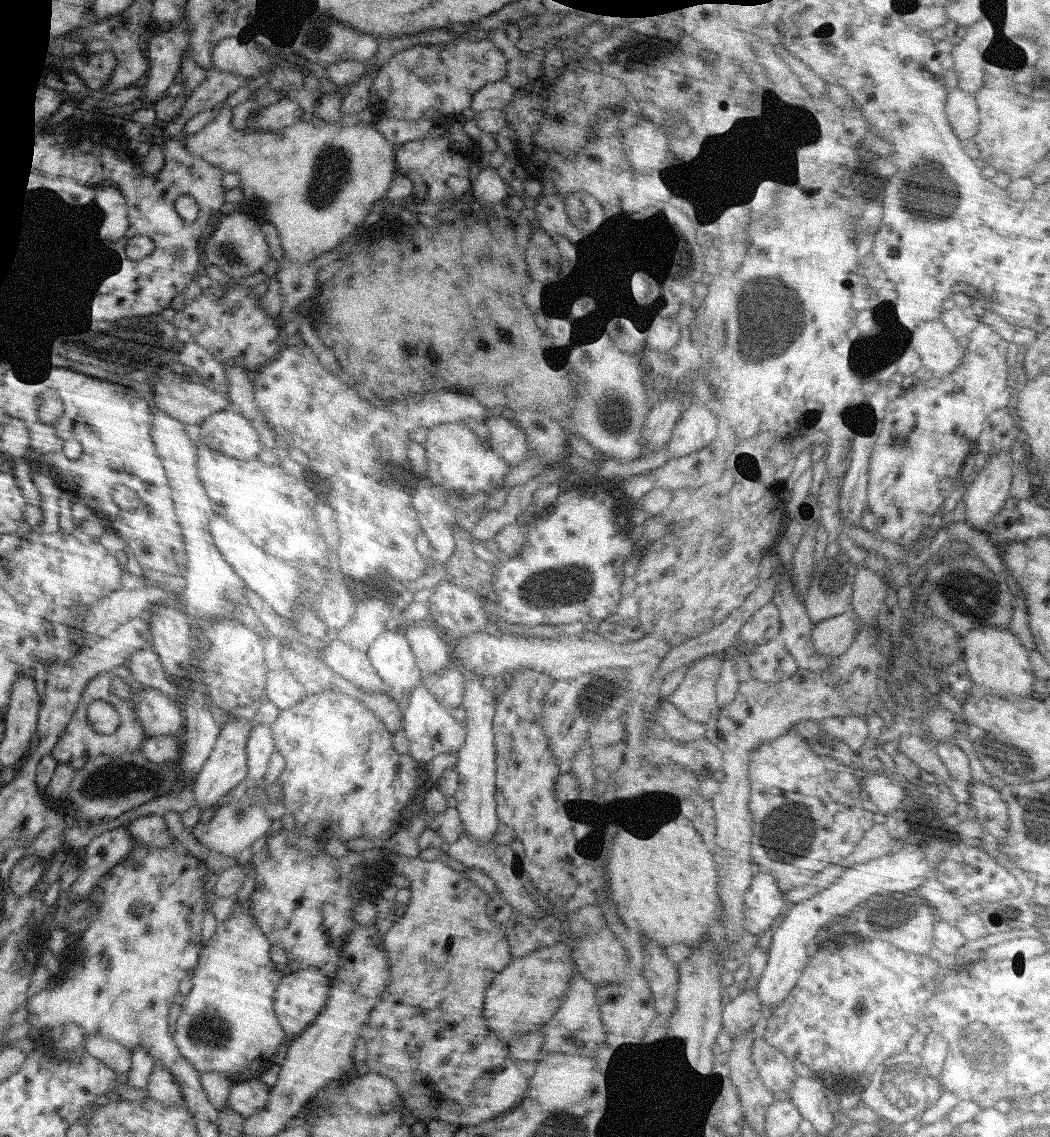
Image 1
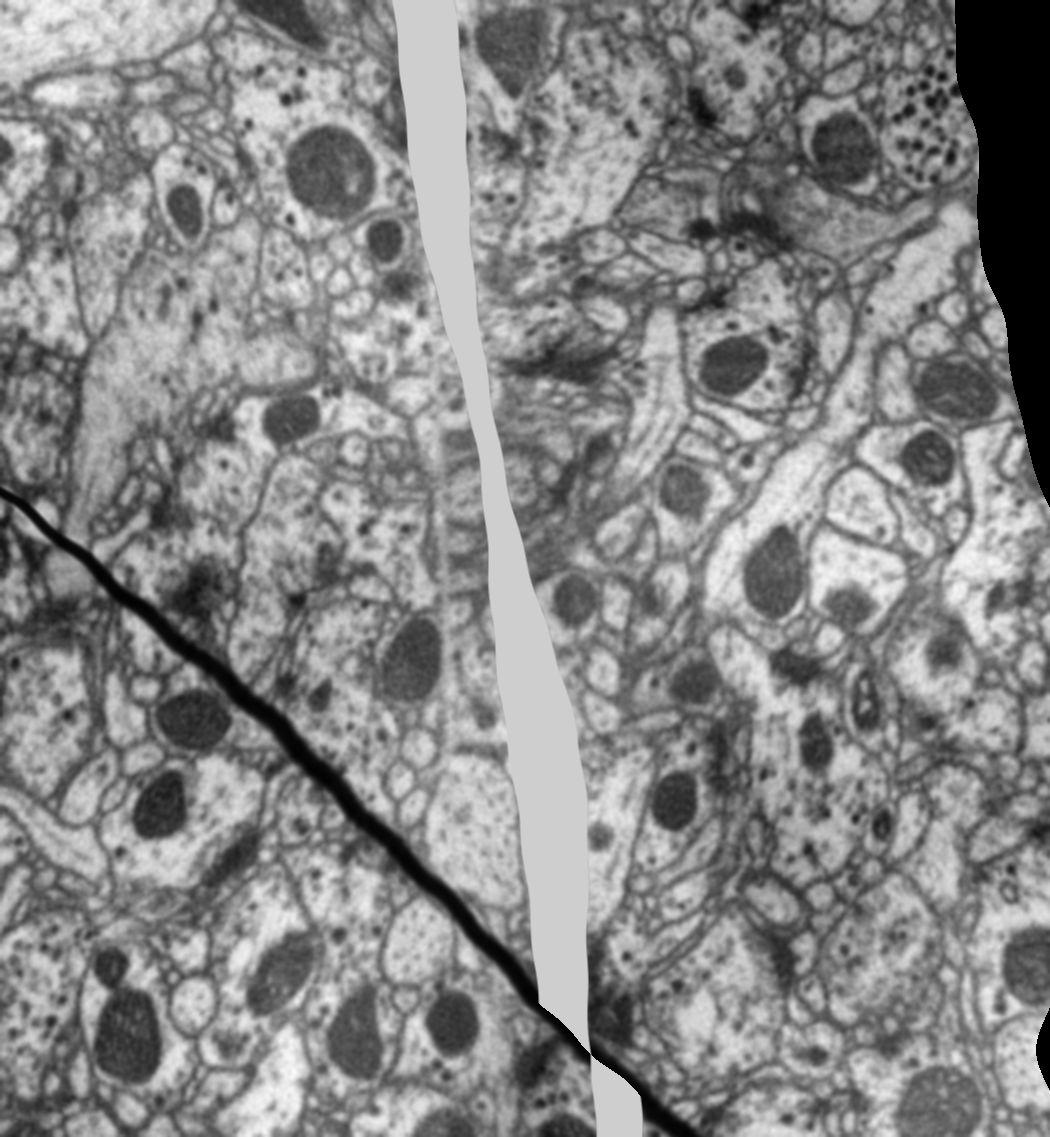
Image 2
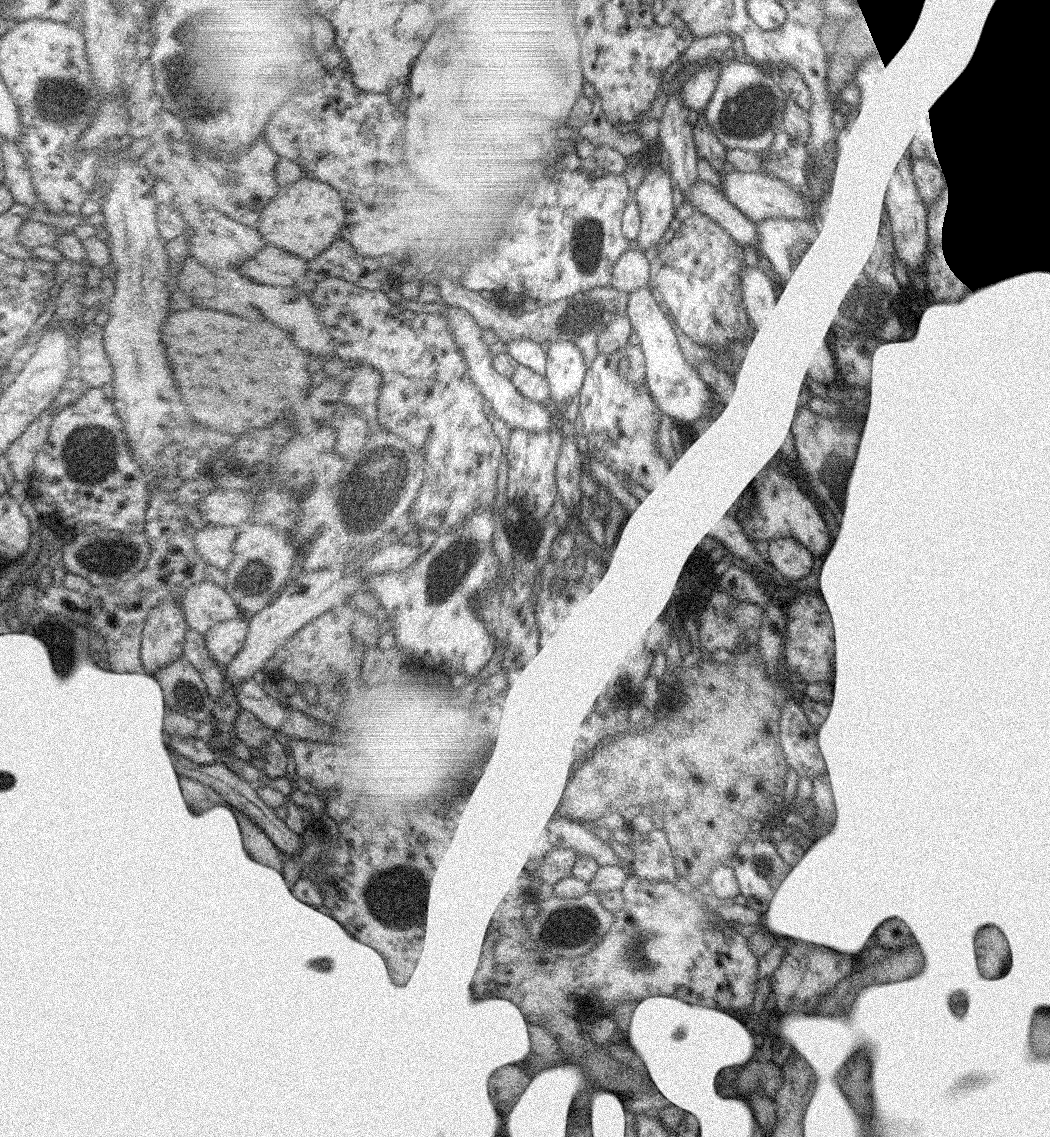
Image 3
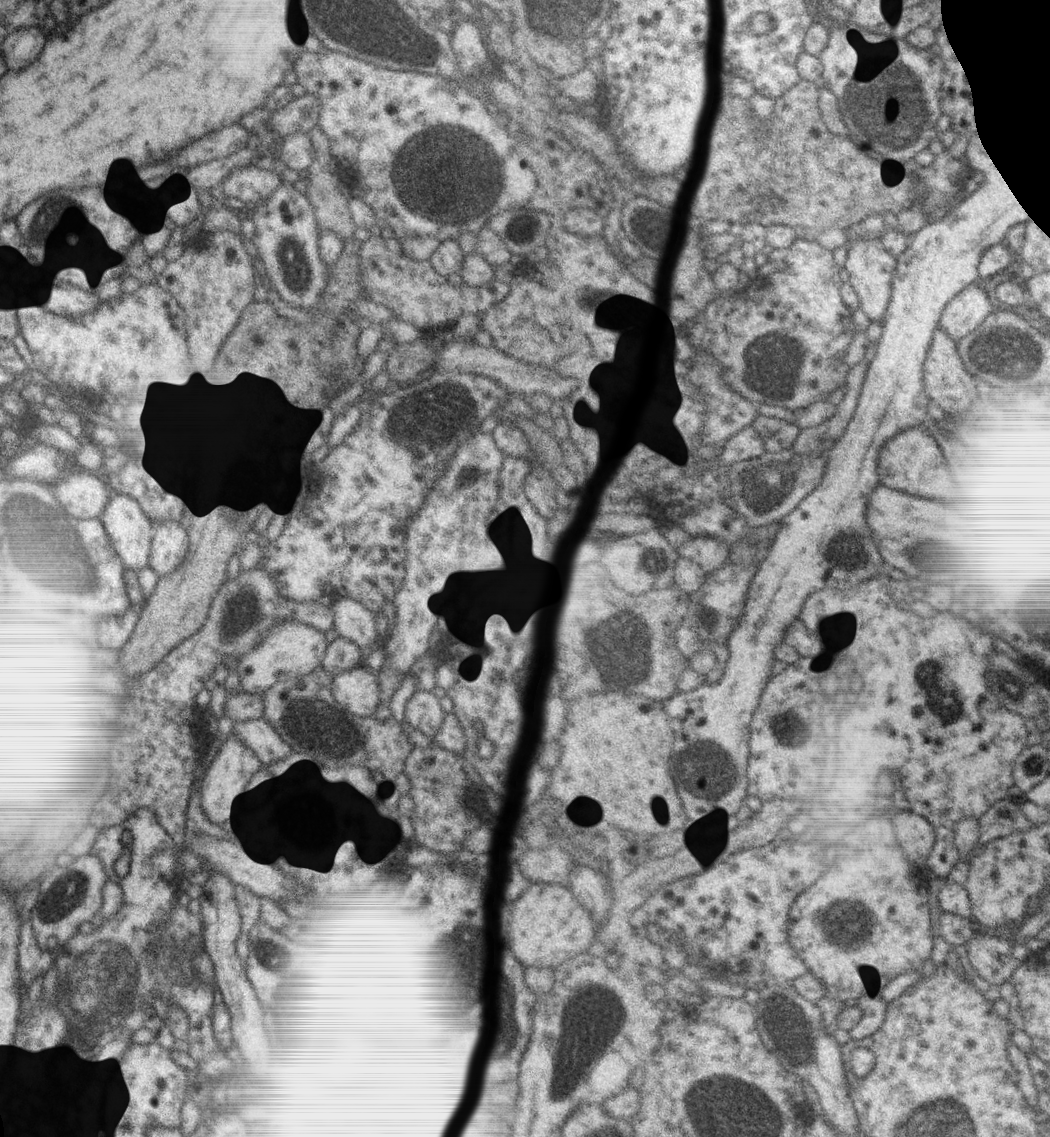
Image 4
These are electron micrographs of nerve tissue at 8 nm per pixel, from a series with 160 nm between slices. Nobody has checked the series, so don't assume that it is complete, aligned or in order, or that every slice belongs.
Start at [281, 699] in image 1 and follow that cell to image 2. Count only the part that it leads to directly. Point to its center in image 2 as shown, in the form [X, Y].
[133, 760]

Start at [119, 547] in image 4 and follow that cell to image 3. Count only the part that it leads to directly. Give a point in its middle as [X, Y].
[771, 504]

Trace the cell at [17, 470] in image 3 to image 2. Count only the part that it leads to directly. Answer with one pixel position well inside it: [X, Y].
[702, 853]

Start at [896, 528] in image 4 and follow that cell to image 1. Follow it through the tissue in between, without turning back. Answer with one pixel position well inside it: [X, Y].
[1019, 743]

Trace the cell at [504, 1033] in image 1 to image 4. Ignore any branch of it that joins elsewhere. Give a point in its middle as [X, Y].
[548, 927]

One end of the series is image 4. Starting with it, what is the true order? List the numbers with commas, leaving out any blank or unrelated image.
4, 2, 3, 1

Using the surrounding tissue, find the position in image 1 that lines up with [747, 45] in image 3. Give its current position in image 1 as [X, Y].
[56, 844]

